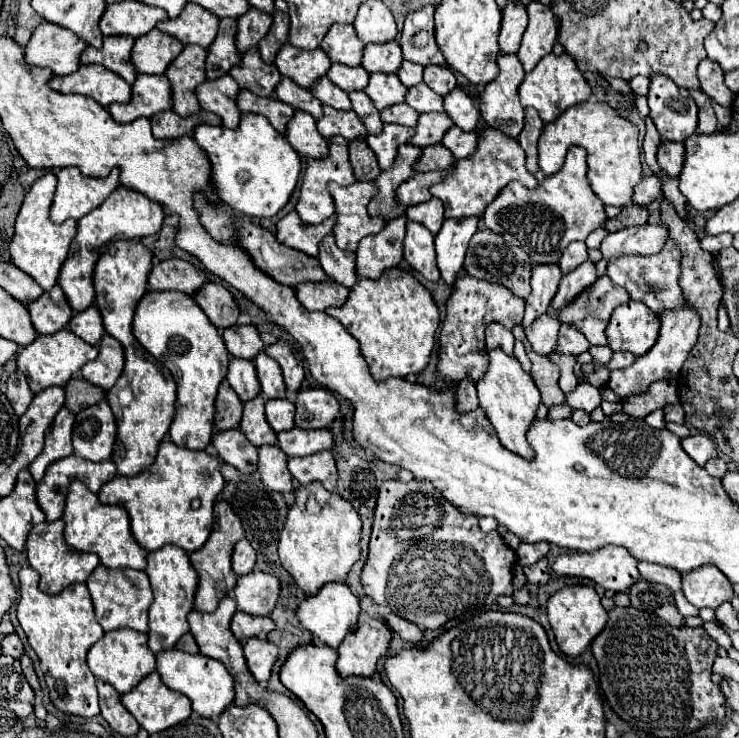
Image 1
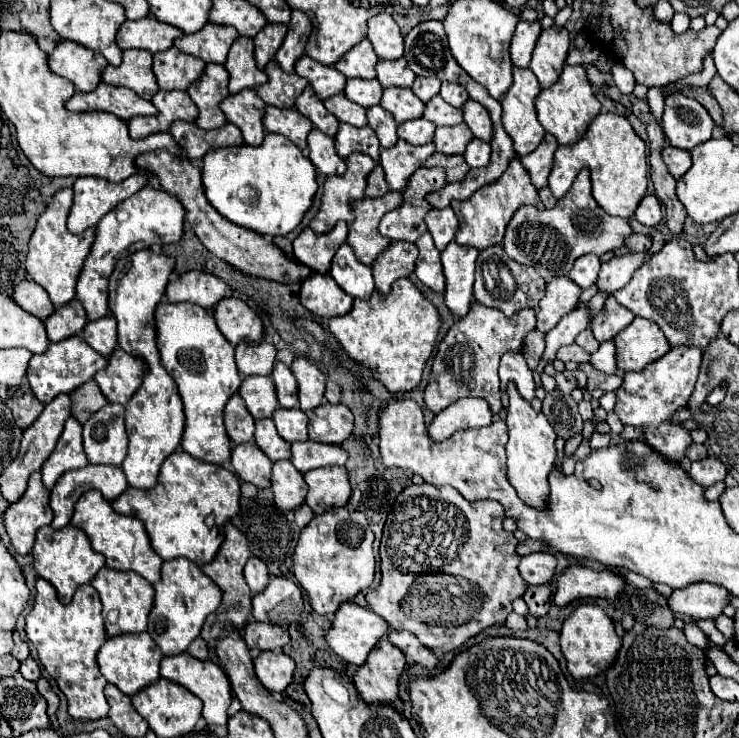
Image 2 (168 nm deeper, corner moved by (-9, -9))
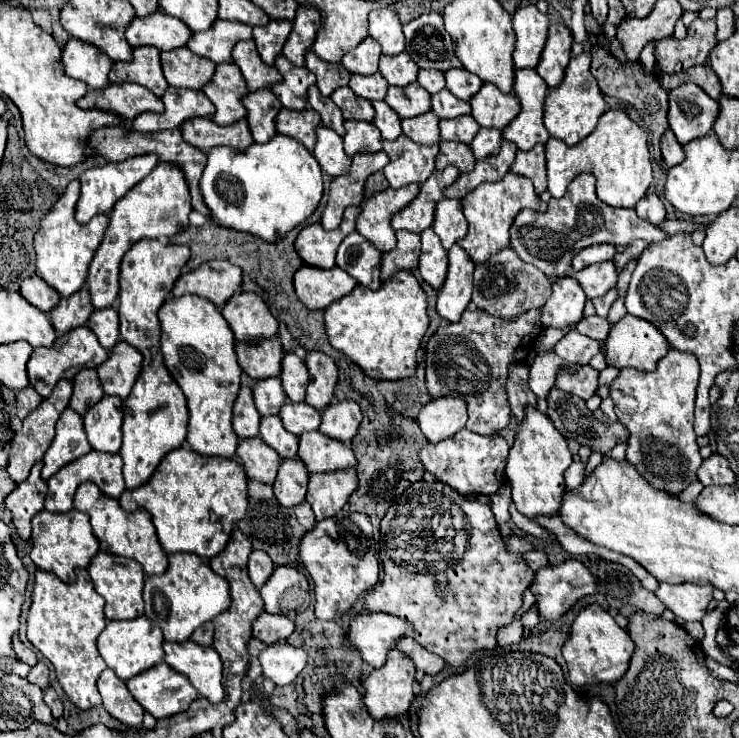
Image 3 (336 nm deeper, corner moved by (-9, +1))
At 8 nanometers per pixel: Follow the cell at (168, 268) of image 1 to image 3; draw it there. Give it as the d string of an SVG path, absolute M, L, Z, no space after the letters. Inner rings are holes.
M220 261L220 269L212 269L210 263L202 263L198 269L192 269L178 277L174 283L172 295L182 297L186 293L200 295L210 299L218 309L240 289L242 271L230 261Z

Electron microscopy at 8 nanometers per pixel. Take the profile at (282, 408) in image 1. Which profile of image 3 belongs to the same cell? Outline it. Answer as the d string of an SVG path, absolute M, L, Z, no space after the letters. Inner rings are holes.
M288 401L280 409L280 417L282 417L284 427L294 435L300 435L304 431L314 431L320 425L320 411L316 411L308 403Z

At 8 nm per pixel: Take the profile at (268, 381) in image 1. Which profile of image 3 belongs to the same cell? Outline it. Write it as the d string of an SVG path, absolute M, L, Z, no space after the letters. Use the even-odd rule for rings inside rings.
M284 353L280 379L282 379L282 389L286 391L290 401L294 401L294 403L304 401L304 393L306 393L306 385L308 385L310 377L308 377L308 369L300 357L296 357L294 353Z

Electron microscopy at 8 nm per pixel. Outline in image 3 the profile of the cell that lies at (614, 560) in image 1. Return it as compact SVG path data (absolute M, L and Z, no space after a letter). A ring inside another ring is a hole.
M576 559L564 561L558 567L544 567L544 569L536 571L534 583L530 585L530 591L536 595L538 611L546 621L554 621L558 617L562 617L580 597L592 595L592 593L596 593L596 589L598 589L598 581L592 575L592 571L582 561L576 561Z

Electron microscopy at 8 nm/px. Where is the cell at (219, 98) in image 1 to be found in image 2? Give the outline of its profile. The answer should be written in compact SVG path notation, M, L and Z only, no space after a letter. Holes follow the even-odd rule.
M246 89L246 91L240 91L238 95L230 95L222 103L222 111L226 119L238 125L244 135L244 143L254 147L258 147L268 133L262 123L264 109L266 109L266 103L258 97L254 89Z

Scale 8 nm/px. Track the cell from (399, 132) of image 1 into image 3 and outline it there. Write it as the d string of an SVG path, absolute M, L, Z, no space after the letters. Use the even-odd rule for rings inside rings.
M400 135L394 141L382 141L382 149L390 157L384 175L394 189L410 183L424 183L434 171L438 145L418 145L406 135Z

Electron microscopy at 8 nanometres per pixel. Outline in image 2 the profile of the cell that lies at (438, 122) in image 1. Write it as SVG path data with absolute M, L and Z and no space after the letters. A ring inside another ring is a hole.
M466 123L452 125L452 127L438 127L434 135L434 145L436 151L444 155L462 155L472 137L474 135Z

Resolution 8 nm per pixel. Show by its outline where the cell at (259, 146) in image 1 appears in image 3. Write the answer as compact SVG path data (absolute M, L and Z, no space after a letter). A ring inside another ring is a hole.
M276 133L268 143L252 143L244 151L212 147L200 191L212 219L220 225L276 241L314 213L324 187L322 169L314 155L300 141Z

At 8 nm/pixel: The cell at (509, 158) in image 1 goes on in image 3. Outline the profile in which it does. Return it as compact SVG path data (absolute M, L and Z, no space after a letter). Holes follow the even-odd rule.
M508 171L506 177L498 183L478 185L478 189L474 189L472 193L468 193L462 199L464 215L466 215L466 221L468 221L468 233L462 241L458 241L458 245L462 249L466 249L466 253L472 257L472 261L476 261L476 263L486 261L498 249L508 247L508 243L510 243L508 229L510 229L516 213L524 207L540 209L540 203L542 201L538 197L538 193L534 193L534 185L530 185L530 179L522 177L518 173L512 173L512 171Z

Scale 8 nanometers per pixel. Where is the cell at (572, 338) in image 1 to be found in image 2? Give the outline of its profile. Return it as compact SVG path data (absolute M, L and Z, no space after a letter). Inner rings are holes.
M588 327L588 329L584 329L578 337L576 337L576 345L580 345L584 351L588 351L588 353L594 353L598 347L600 347L600 343L594 339L594 333L592 333L592 329Z

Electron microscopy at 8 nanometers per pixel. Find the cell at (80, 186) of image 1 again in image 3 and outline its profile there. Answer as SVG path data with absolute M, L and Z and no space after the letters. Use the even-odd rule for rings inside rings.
M148 153L148 155L130 157L130 159L120 161L120 163L108 161L106 165L86 169L86 173L82 173L82 177L80 177L82 187L80 187L80 199L76 203L76 221L78 223L88 223L98 213L104 213L104 215L110 213L114 203L120 197L124 197L124 193L128 189L132 189L136 183L140 183L156 165L158 165L158 157L154 153Z

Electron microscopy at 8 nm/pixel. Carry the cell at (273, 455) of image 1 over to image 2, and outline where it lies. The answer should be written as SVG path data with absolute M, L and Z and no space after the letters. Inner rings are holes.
M276 461L272 469L272 491L276 507L282 511L292 511L304 503L308 485L290 461Z

